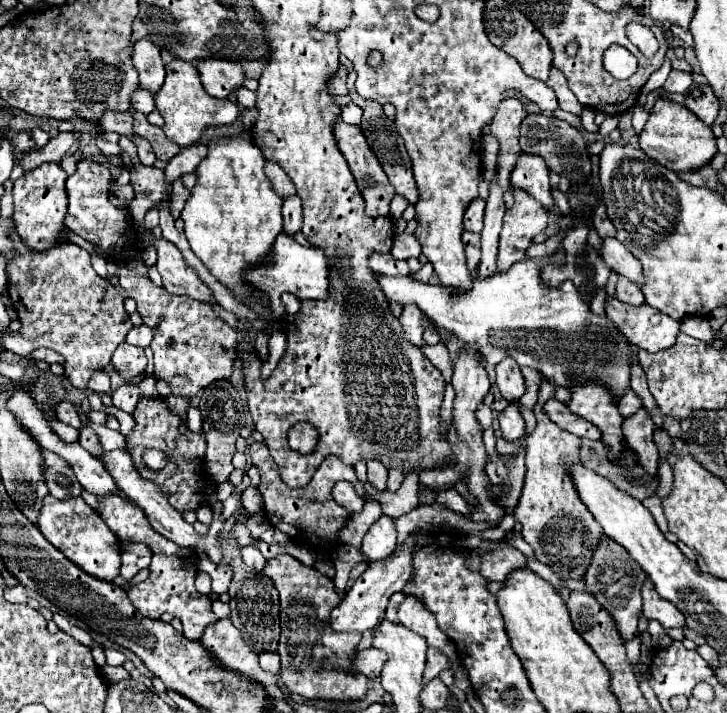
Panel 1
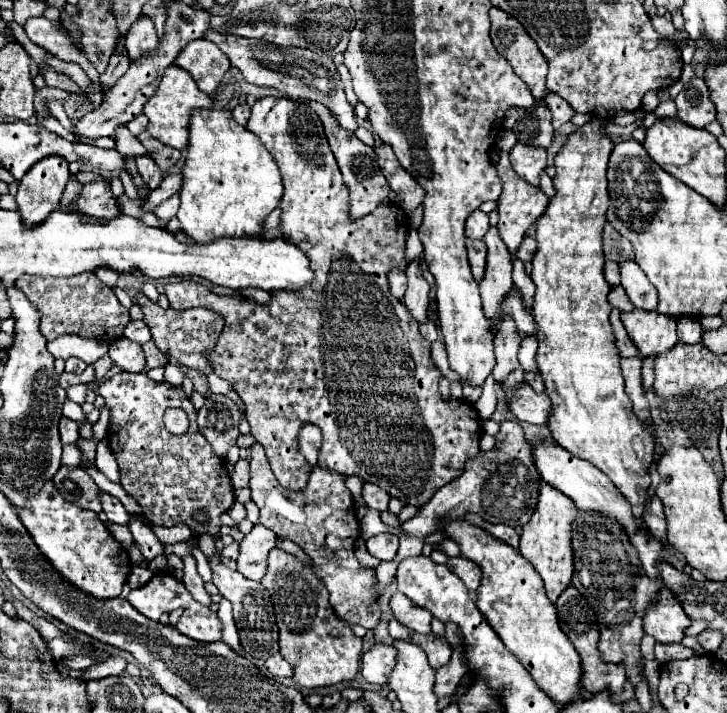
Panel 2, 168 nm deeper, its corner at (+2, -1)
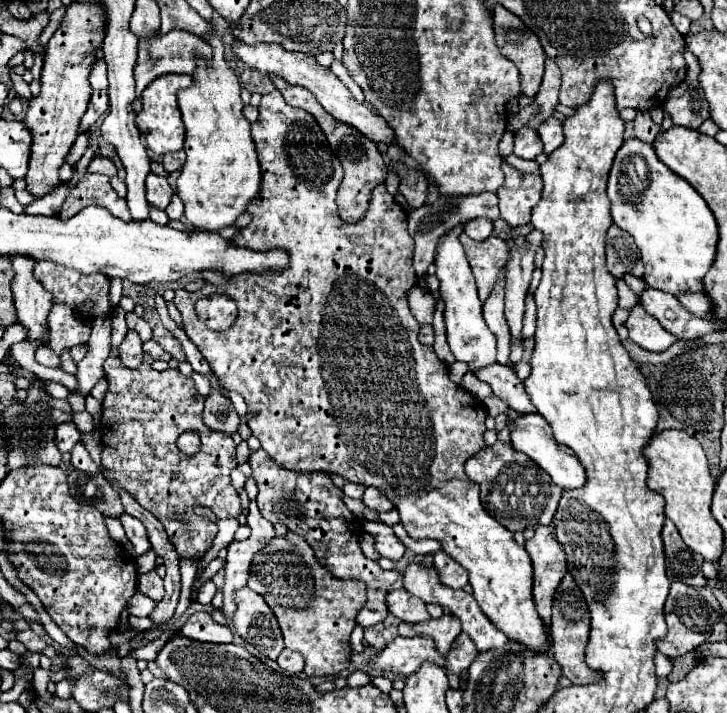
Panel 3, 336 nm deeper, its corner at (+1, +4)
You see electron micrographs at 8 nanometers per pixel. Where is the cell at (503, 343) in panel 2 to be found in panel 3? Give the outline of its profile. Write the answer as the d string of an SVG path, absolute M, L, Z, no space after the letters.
M533 230L527 236L527 242L531 246L529 252L513 248L513 256L507 264L507 286L505 286L505 318L511 330L511 344L523 342L521 328L523 328L523 312L525 312L525 296L531 282L531 274L535 270L533 256L535 248L541 246L541 232Z

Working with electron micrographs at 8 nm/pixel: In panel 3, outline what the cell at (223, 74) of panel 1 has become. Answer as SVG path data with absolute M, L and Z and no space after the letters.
M171 30L169 34L161 36L155 34L151 38L143 38L139 42L139 62L135 64L135 82L137 82L137 90L139 94L143 92L143 88L153 82L155 78L163 76L163 74L193 74L197 70L197 56L199 58L211 58L211 44L207 44L201 36L193 36L189 32L183 30Z

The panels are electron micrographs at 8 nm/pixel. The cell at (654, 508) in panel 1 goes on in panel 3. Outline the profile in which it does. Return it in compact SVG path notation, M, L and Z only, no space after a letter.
M665 518L661 536L665 544L665 564L667 564L669 578L681 580L689 586L705 586L707 580L701 572L703 558L699 558L693 550L687 550L685 542L681 540L679 530L669 518Z

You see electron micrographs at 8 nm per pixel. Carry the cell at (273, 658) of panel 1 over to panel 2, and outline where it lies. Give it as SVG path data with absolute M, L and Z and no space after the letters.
M282 655L270 657L266 661L266 667L274 677L292 677L292 667L290 667L290 663L286 659L282 659Z

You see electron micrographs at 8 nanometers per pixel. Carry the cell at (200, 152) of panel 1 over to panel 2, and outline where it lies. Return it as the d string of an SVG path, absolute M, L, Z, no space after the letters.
M166 175L164 181L160 183L160 187L150 191L150 197L148 197L148 203L144 203L144 209L150 211L150 207L156 207L158 203L162 203L172 197L174 193L178 193L180 185L182 185L182 175Z

